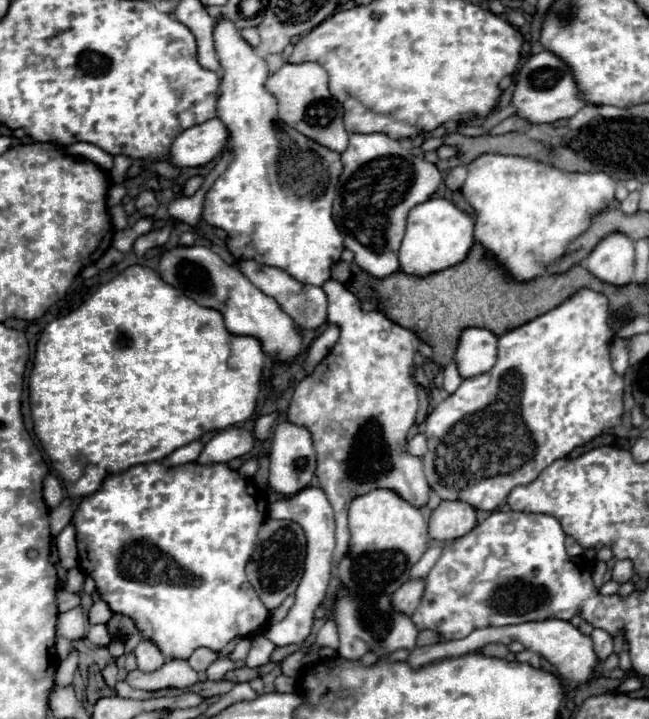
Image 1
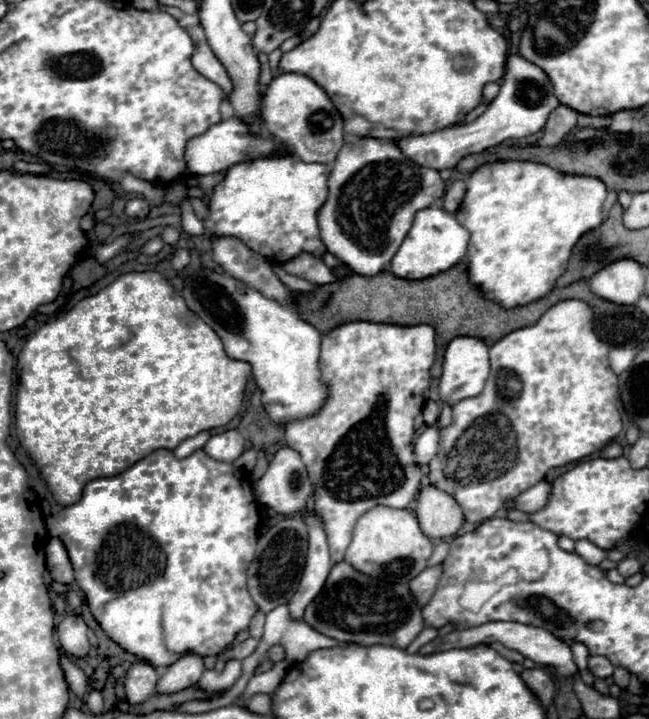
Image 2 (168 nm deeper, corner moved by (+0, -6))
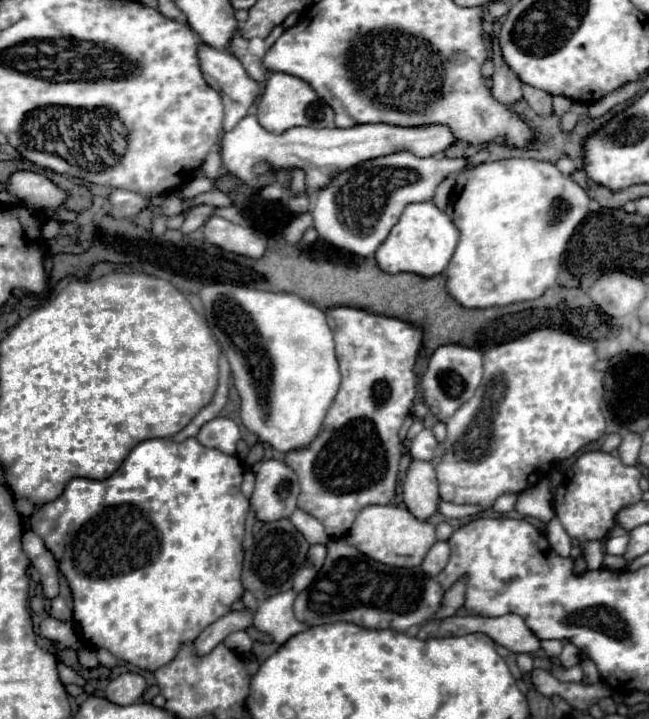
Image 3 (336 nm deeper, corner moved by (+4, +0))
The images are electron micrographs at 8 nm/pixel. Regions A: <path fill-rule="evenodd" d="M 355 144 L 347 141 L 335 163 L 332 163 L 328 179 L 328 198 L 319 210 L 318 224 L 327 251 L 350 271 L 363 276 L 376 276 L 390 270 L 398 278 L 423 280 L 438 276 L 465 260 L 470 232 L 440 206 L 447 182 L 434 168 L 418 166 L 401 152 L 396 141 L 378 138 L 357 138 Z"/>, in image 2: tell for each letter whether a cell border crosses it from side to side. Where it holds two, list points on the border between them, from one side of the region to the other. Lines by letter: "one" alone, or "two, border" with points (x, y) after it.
A: two, border (436, 204), (434, 203), (420, 209), (413, 216), (410, 228), (390, 260), (389, 269)

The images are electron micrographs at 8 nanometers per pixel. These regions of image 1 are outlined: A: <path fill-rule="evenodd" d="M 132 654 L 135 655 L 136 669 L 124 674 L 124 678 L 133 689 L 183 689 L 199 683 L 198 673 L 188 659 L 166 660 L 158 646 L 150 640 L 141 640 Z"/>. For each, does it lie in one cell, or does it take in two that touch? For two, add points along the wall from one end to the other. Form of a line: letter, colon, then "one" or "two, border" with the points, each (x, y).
A: two, border (166, 661), (153, 671), (136, 669)

